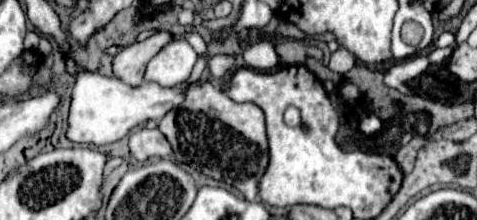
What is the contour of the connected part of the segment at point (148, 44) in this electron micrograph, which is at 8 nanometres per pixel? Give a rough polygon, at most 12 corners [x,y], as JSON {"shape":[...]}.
{"shape":[[155,33],[125,47],[113,59],[113,75],[131,87],[171,41]]}

